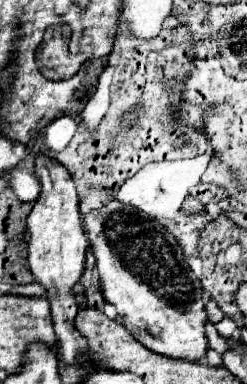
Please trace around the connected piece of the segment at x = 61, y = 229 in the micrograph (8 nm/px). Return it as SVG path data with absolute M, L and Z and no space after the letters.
M39 154L35 160L35 174L41 182L41 196L37 198L33 210L27 218L27 232L29 232L27 262L29 262L31 274L37 278L37 282L47 288L47 298L51 300L55 334L59 338L57 350L59 350L63 362L71 364L79 356L83 356L85 346L87 346L87 340L73 326L73 320L77 314L77 304L75 304L71 288L81 278L83 264L85 264L85 250L87 250L89 242L83 232L83 218L79 212L75 182L69 176L69 172L61 164Z

